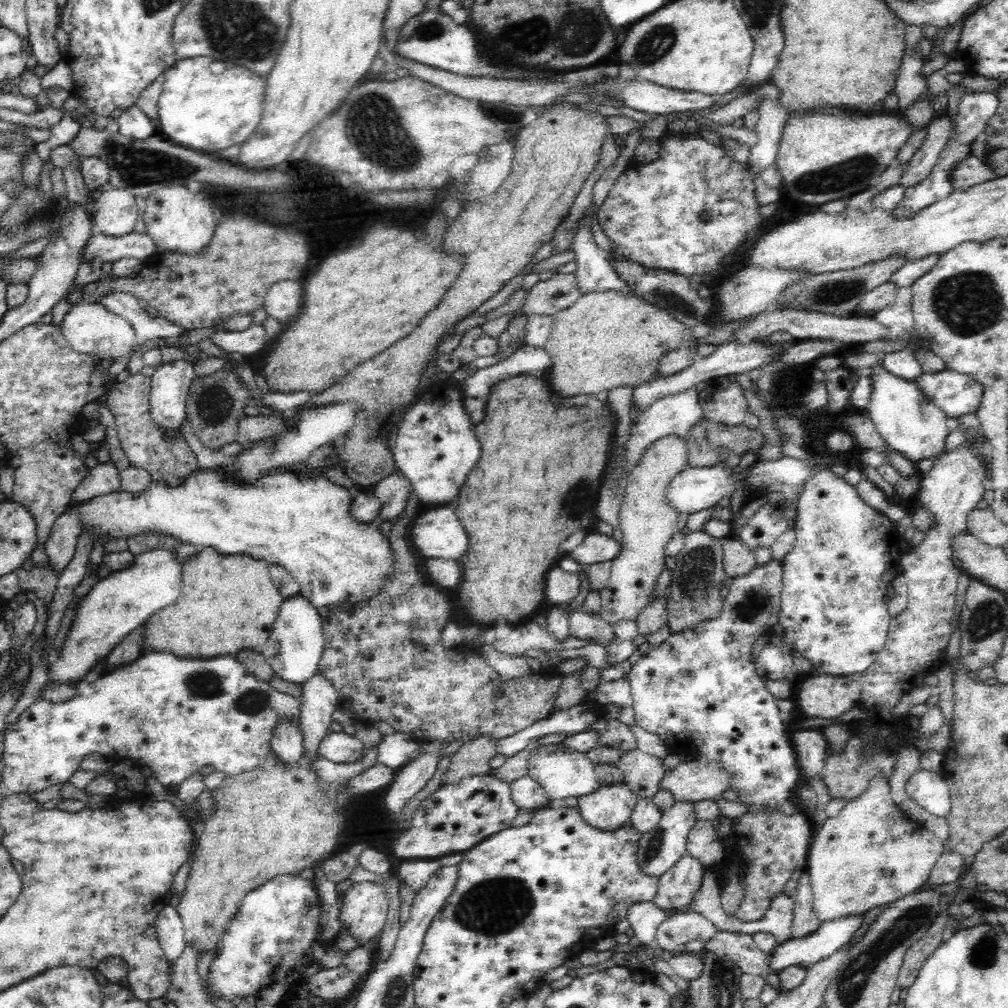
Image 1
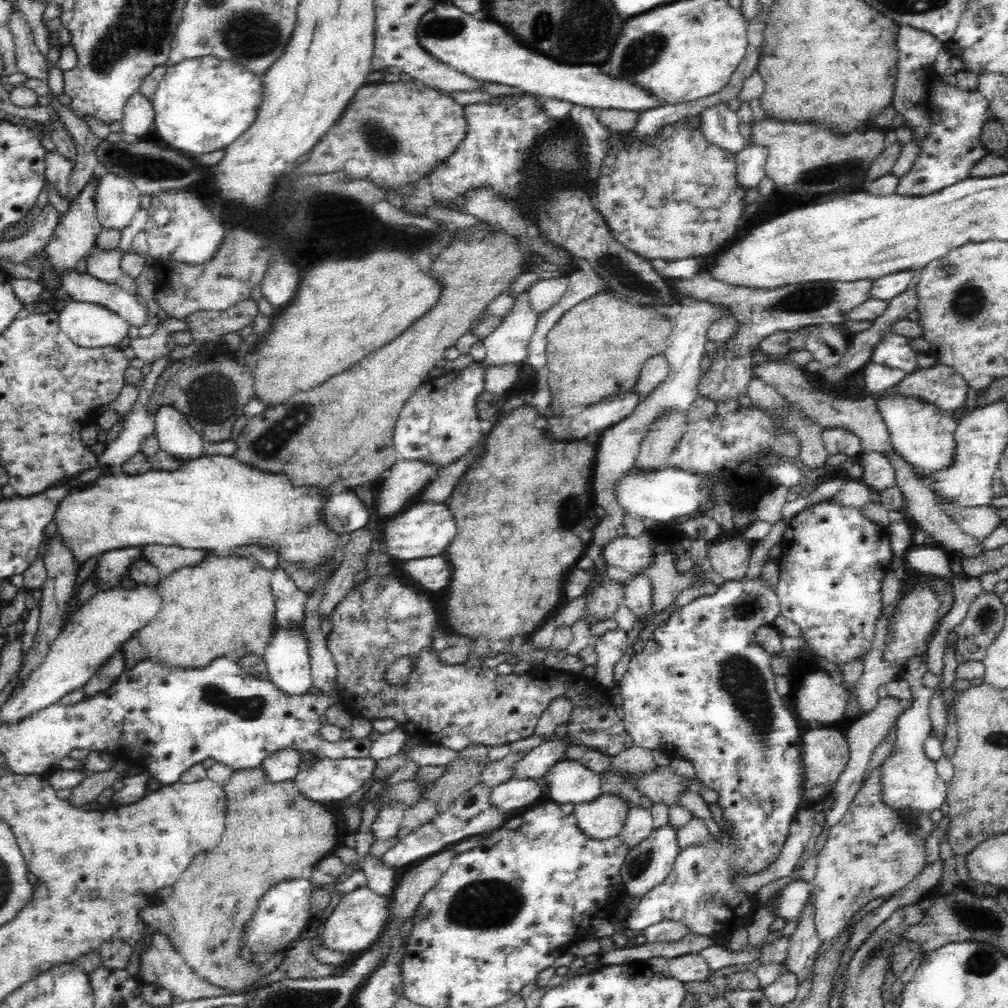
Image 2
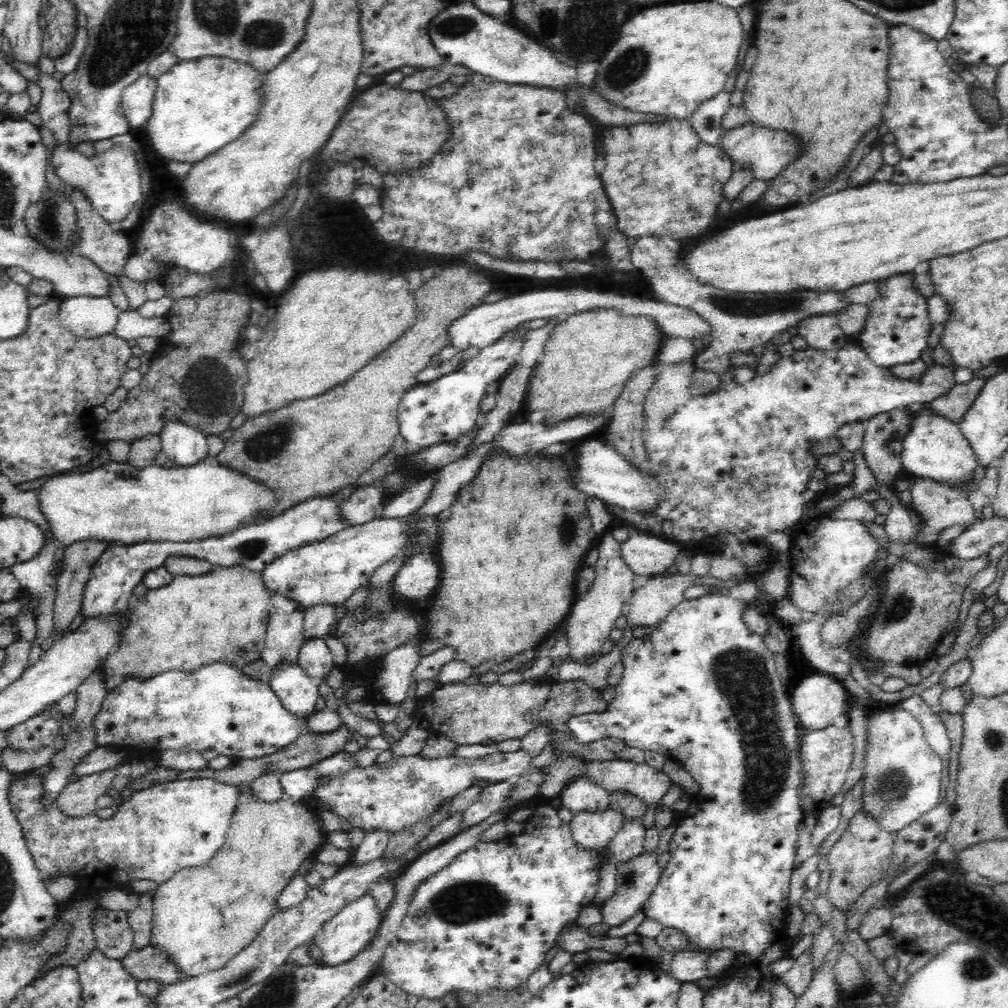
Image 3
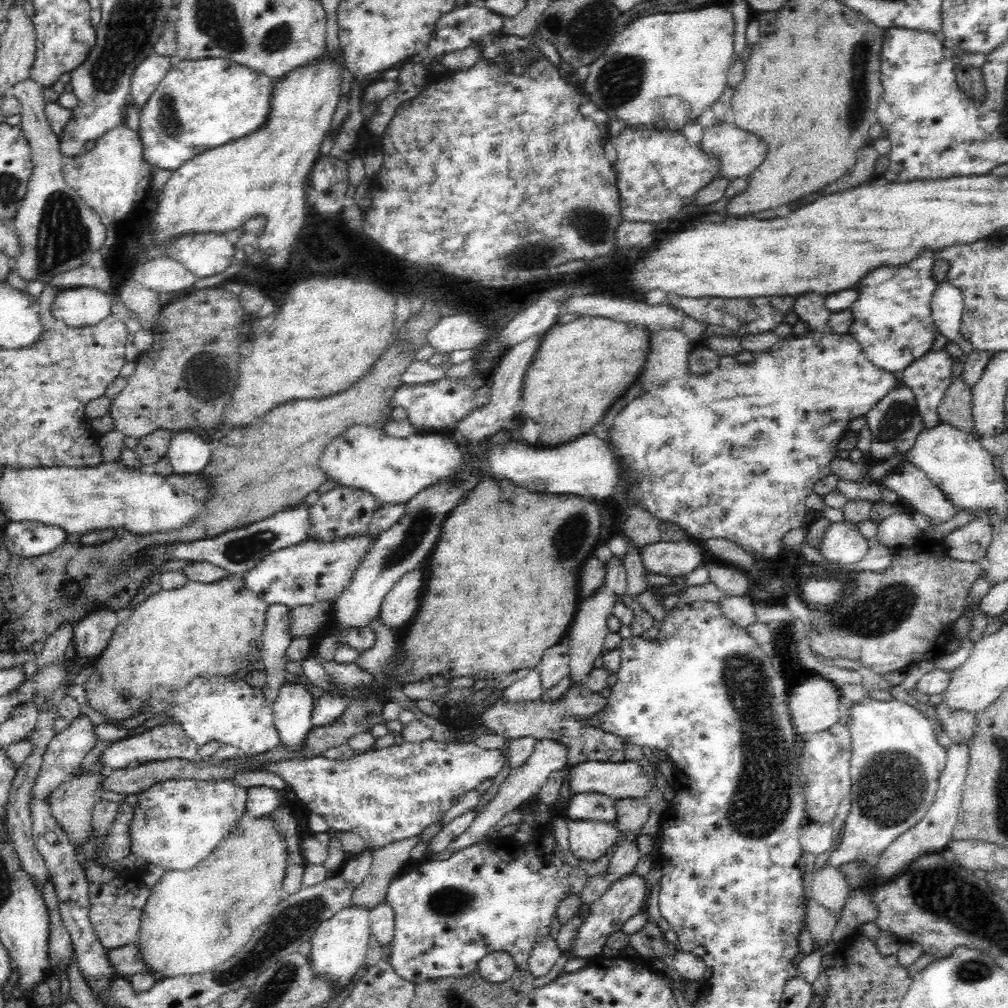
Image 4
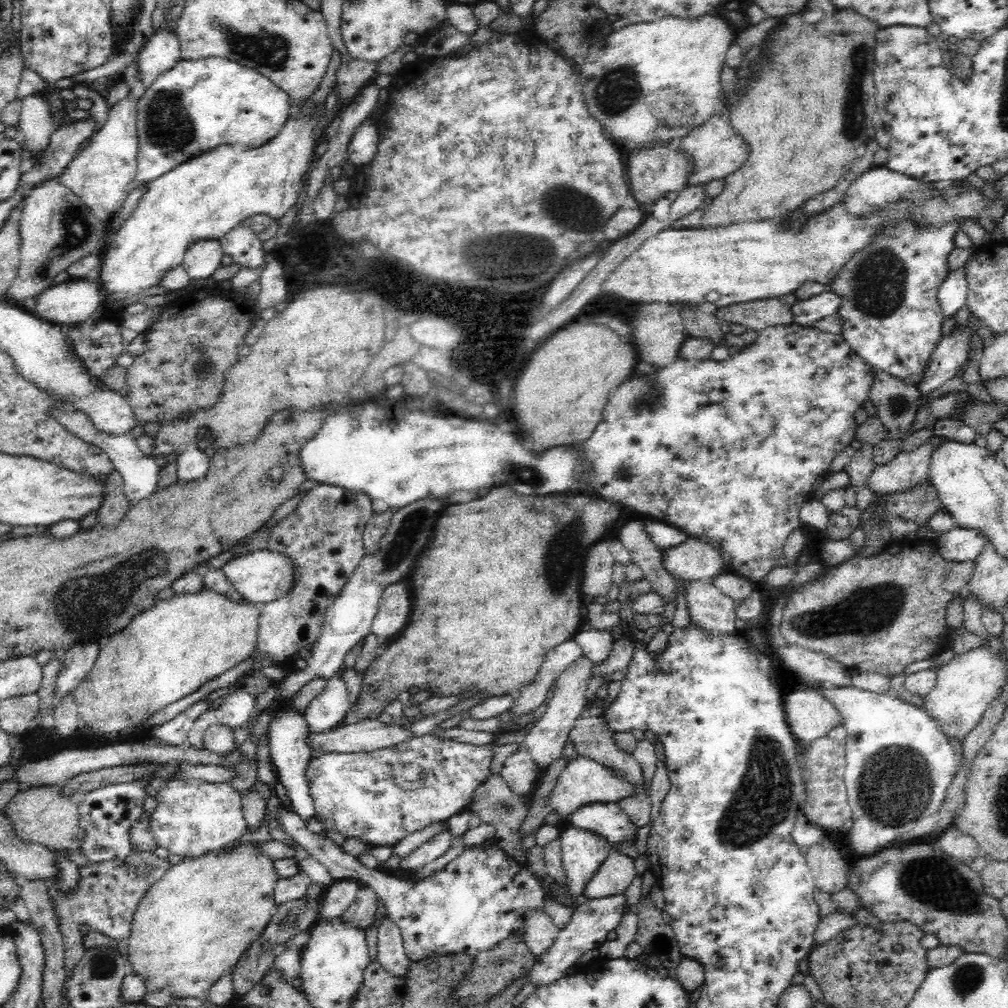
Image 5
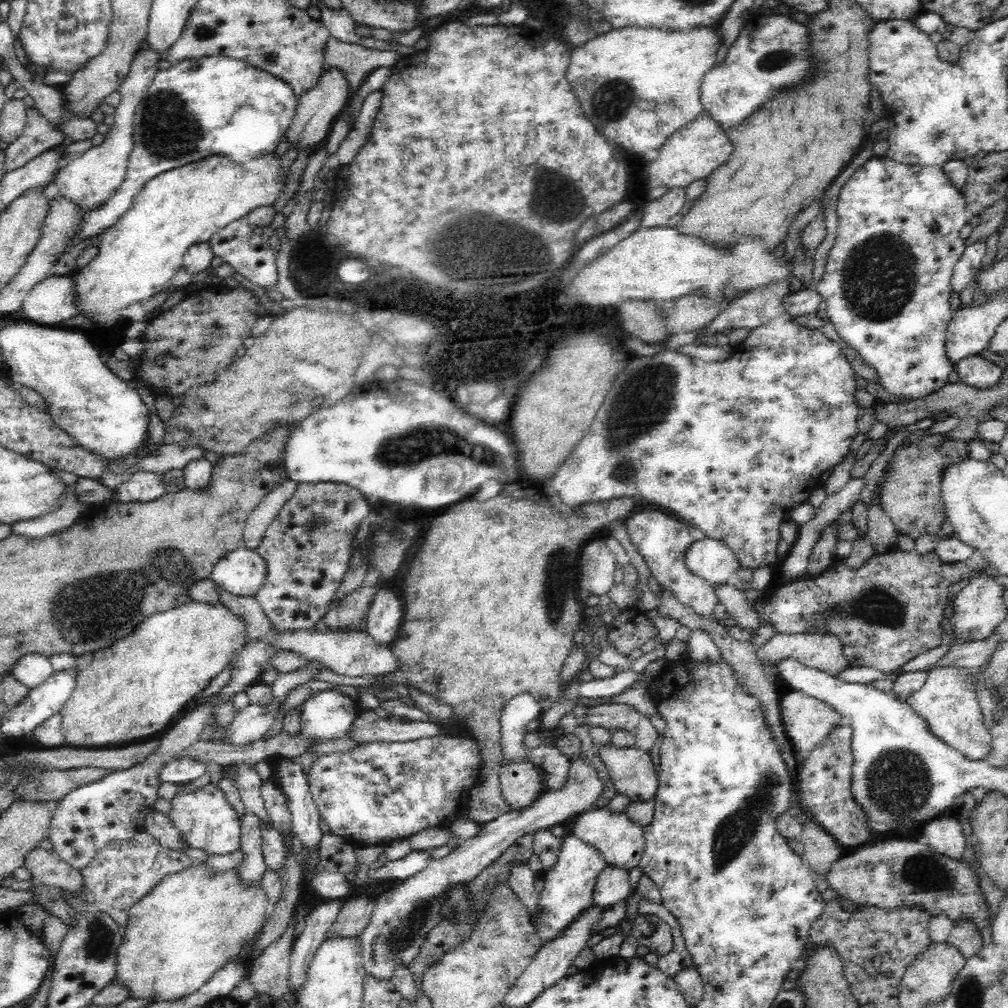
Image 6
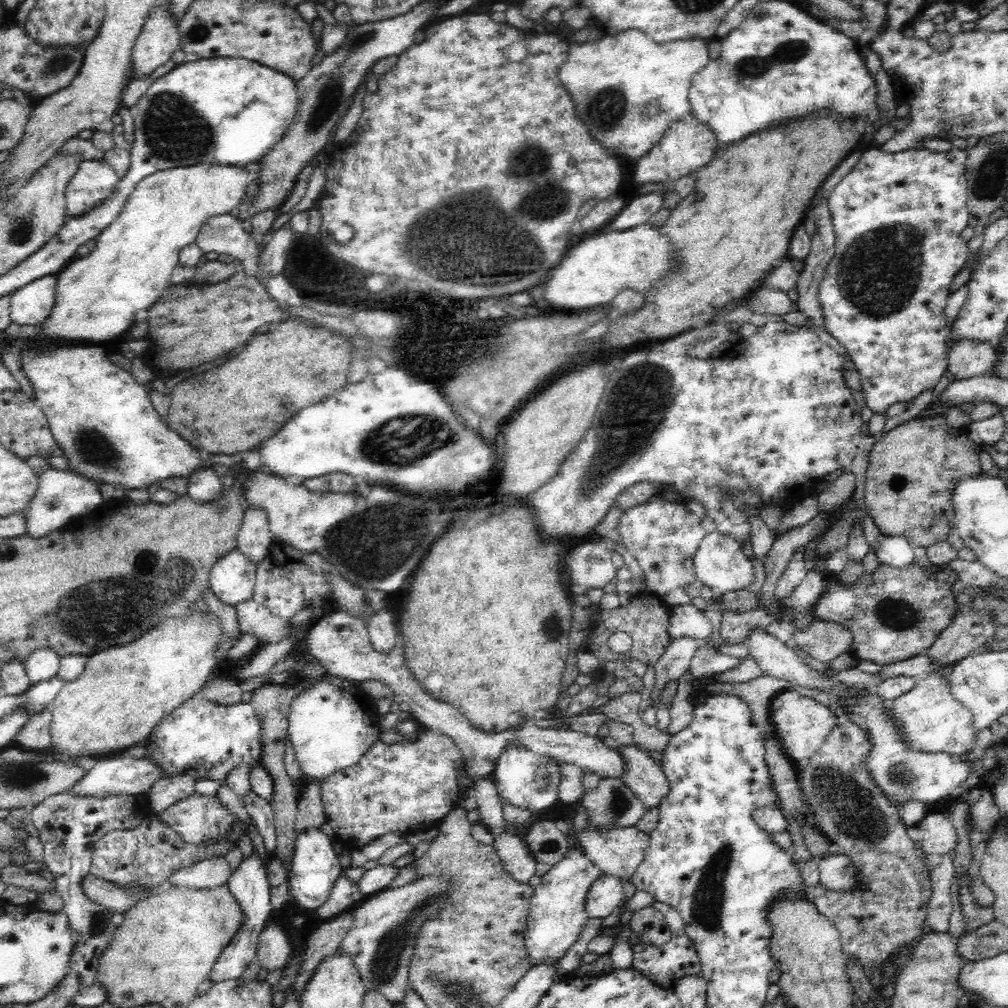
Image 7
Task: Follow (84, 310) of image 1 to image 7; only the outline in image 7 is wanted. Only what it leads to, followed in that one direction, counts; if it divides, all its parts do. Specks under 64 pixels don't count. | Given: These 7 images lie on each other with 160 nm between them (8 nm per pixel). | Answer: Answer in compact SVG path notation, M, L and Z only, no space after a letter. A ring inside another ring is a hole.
M48 275L26 284L10 297L12 323L20 326L40 324L50 316L56 297L56 275Z

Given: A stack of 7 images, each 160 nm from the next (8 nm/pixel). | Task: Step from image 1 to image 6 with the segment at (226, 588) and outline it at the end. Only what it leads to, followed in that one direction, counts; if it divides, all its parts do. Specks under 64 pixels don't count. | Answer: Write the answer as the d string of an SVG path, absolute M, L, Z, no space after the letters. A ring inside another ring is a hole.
M191 602L184 604L176 604L174 607L170 607L168 610L156 613L155 615L147 616L148 620L144 620L144 624L140 624L140 628L136 628L134 634L129 634L123 639L117 640L114 644L108 646L108 648L100 649L92 653L92 661L87 668L79 670L74 680L74 686L72 692L69 694L68 700L65 701L64 706L60 709L61 714L61 734L66 736L66 742L72 744L72 746L84 746L84 748L102 749L102 746L112 746L112 744L124 744L124 742L132 742L132 740L138 740L140 736L150 737L150 734L156 734L160 732L162 728L166 729L166 724L172 724L175 717L184 711L184 704L194 698L203 691L207 684L218 673L222 672L234 658L234 652L239 648L243 648L247 643L246 640L246 625L244 620L240 619L240 616L236 615L234 611L230 611L227 606L224 606L221 602L218 606L212 606L210 604Z

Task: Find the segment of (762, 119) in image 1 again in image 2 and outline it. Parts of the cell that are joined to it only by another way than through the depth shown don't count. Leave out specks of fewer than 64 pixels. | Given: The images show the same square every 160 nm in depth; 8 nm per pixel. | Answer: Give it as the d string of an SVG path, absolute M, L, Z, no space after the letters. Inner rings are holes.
M747 144L735 157L738 183L746 190L758 186L765 177L764 166L768 160L768 147Z

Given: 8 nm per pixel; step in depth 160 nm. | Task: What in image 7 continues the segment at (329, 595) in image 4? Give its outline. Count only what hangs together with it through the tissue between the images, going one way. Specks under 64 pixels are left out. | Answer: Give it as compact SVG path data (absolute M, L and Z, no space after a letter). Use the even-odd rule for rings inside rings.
M237 548L213 564L209 590L227 606L238 606L253 598L257 566Z

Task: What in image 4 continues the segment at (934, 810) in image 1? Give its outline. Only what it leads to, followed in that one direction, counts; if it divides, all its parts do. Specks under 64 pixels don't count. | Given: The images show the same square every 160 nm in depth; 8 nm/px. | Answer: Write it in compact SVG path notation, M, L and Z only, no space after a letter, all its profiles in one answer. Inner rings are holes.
M877 694L872 697L868 696L866 699L863 699L862 702L858 702L858 704L852 704L852 706L848 708L847 716L851 716L851 721L848 722L846 726L848 726L848 731L850 731L850 734L852 735L852 754L850 756L850 775L852 778L850 798L852 803L844 824L844 837L842 838L839 847L835 851L832 851L825 863L830 866L838 867L848 863L854 863L858 860L864 860L866 858L872 858L873 860L877 859L879 854L884 852L884 850L892 844L892 841L896 840L898 836L902 836L904 832L912 828L912 826L914 826L921 818L924 818L924 815L928 812L928 809L936 799L939 790L939 778L942 775L947 762L947 751L945 748L942 748L936 740L933 721L924 716L915 707L895 699L885 699L884 701L882 695Z

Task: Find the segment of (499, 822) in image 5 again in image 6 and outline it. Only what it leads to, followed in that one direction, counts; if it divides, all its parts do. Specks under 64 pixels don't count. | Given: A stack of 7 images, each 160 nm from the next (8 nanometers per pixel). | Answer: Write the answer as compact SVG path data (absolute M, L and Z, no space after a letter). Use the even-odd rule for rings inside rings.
M500 492L498 496L494 496L494 498L486 500L486 502L478 502L478 499L476 500L472 497L458 501L458 504L452 504L442 516L438 516L438 518L434 518L430 522L430 530L428 530L424 542L421 541L420 550L414 553L410 562L411 567L406 572L404 586L402 586L405 602L404 616L401 618L398 636L390 645L395 658L401 664L400 668L392 675L374 676L374 680L377 681L372 685L372 689L379 690L387 690L388 684L413 686L433 696L438 701L452 706L455 713L462 717L466 732L477 740L480 749L481 770L479 771L476 786L469 793L469 807L466 811L469 818L478 824L488 823L490 820L511 811L508 802L502 797L501 783L499 782L499 774L504 762L504 753L502 753L502 747L500 746L501 724L499 719L503 708L507 706L509 700L522 694L534 695L538 700L548 697L553 702L552 704L564 698L564 691L560 690L562 685L560 672L562 666L564 666L564 660L566 660L570 648L572 648L574 633L584 623L585 618L583 613L584 604L578 597L579 552L596 532L607 528L610 523L626 518L640 506L635 497L622 496L603 503L583 504L583 506L572 510L572 515L566 519L566 514L556 510L547 500L540 498L538 495L524 496L522 499L517 499L514 496L504 496L504 494L504 492Z

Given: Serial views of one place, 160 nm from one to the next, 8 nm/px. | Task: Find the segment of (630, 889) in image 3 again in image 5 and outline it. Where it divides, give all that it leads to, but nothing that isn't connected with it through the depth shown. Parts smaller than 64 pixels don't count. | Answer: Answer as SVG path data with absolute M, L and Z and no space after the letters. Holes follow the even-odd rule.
M616 894L616 896L586 899L580 902L574 910L570 921L566 926L560 929L556 940L551 944L546 952L536 958L537 962L533 965L532 970L527 973L525 983L533 986L546 987L558 980L561 976L569 974L576 967L576 961L588 950L599 948L600 944L607 940L610 931L614 931L620 924L624 914L627 914L628 902L626 894Z

